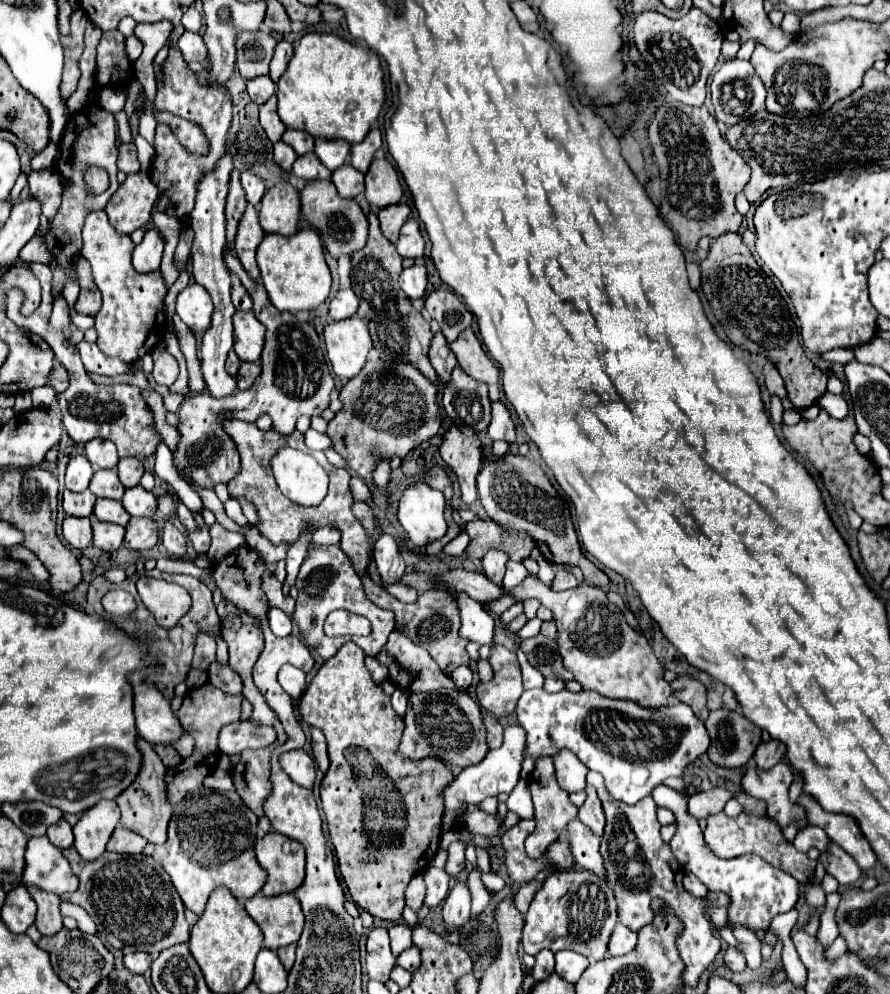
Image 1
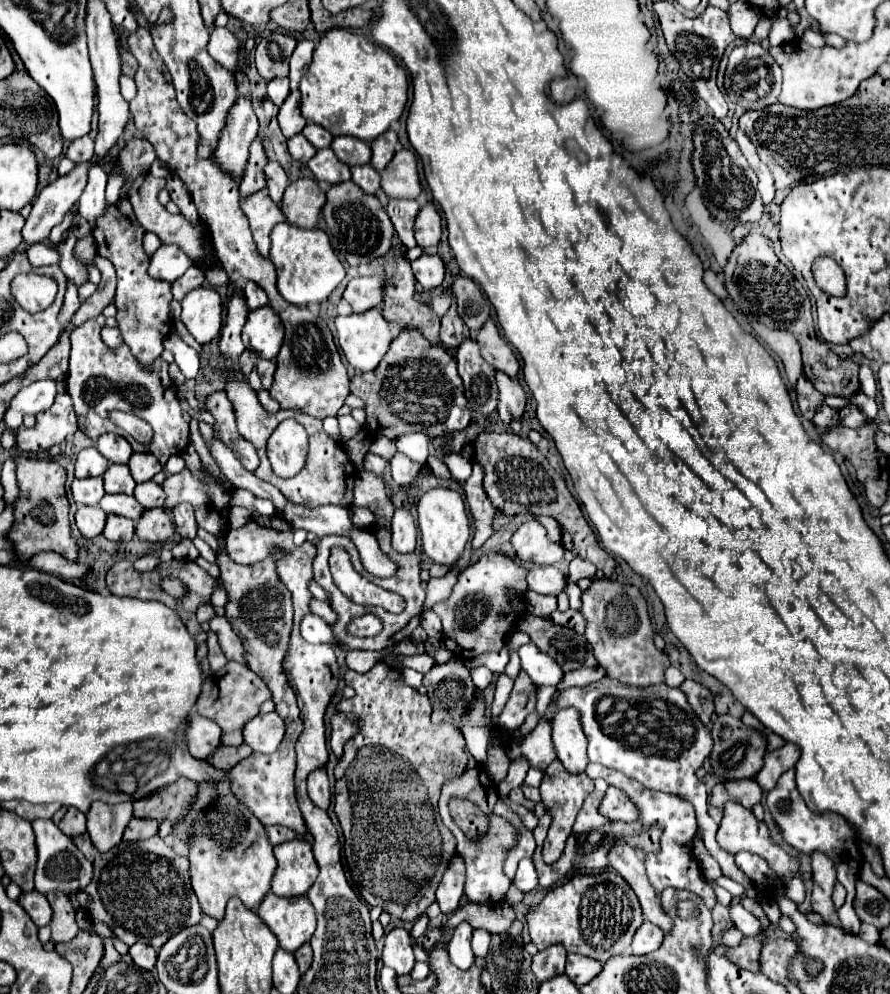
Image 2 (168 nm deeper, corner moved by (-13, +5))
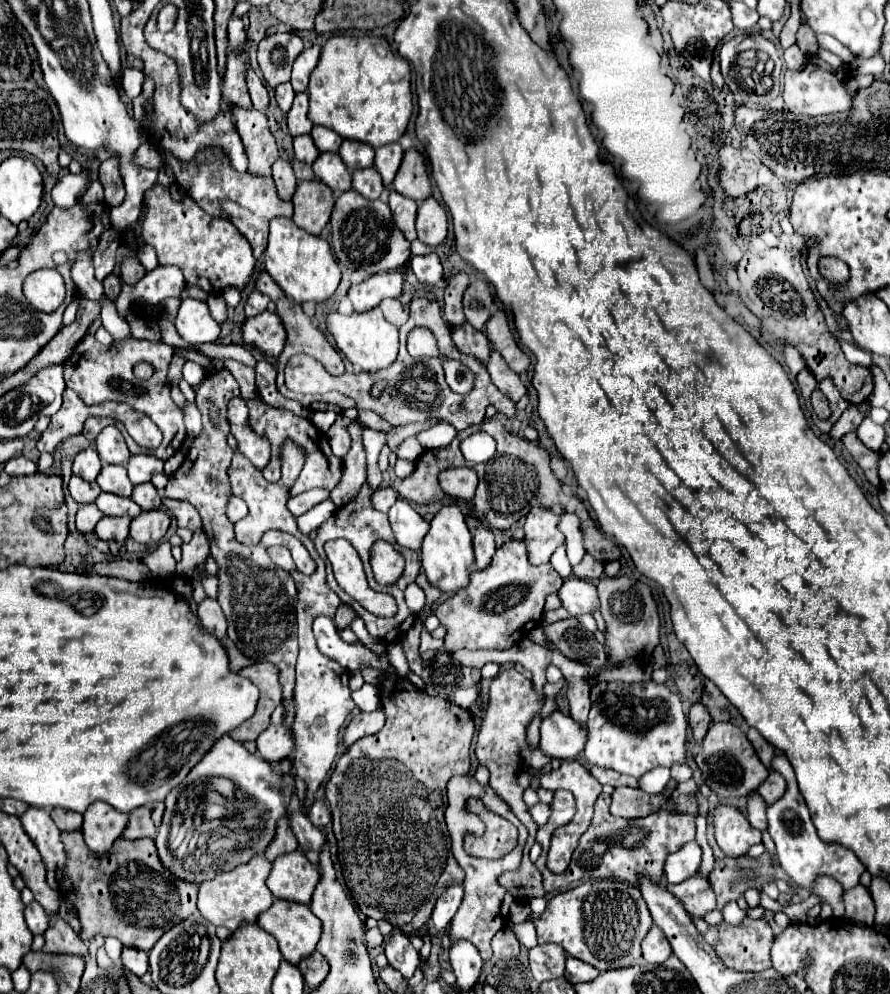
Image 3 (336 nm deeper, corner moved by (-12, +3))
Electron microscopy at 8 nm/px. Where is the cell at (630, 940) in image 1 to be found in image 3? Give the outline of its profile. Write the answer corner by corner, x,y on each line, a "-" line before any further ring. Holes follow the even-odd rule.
653,925
649,929
649,935
645,935
645,939
641,941
641,953
647,963
663,963
673,953
669,941
657,925

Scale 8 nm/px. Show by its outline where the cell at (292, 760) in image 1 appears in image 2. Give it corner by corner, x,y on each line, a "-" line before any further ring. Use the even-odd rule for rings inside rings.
318,769
318,773
312,773
308,777
308,795
316,807
328,809
330,785
328,785
328,777
326,777
326,769

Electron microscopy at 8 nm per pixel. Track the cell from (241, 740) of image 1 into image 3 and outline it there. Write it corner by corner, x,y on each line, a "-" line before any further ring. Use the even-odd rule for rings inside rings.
269,725
265,731
261,731
261,735
257,737
255,743
257,743
259,755
265,761
285,759
293,751
293,737
283,725
279,725
279,727

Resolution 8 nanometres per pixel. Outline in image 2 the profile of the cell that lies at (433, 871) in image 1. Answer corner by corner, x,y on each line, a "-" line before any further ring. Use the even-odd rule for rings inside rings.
456,855
454,861
450,861
450,869
446,869
436,891
436,899
444,915
450,915
460,907
460,899
464,895
464,879
466,879
464,865
462,859

